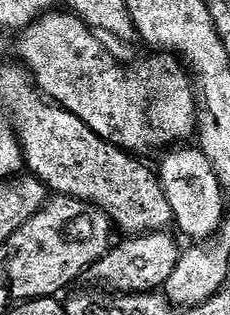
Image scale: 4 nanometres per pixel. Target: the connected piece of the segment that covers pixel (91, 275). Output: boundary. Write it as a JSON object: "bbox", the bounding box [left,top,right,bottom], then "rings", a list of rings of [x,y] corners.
{"bbox":[85,231,181,295],"rings":[[[155,231],[151,235],[137,235],[124,238],[124,243],[116,242],[110,251],[107,251],[96,263],[87,270],[85,279],[88,284],[99,289],[106,289],[111,293],[121,295],[146,295],[158,292],[169,281],[173,269],[177,269],[177,261],[181,254],[181,246],[167,231]]]}

